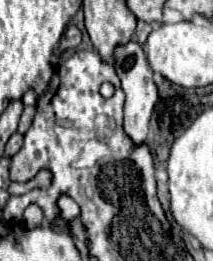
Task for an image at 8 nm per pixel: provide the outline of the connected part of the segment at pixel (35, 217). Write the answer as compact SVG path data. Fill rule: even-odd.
M32 203L32 205L28 205L26 207L26 211L24 211L24 225L26 227L36 227L36 225L40 225L44 221L44 215L42 215L42 209L36 205L36 203Z

